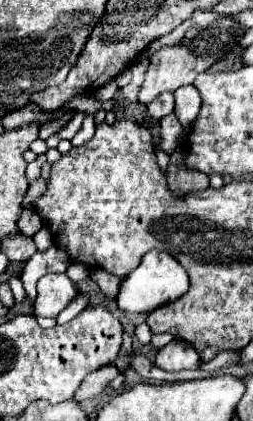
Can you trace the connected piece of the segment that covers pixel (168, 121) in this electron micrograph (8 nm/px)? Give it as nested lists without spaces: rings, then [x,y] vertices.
[[[174,113],[169,114],[160,121],[160,142],[158,147],[171,155],[177,147],[177,140],[183,127]]]

